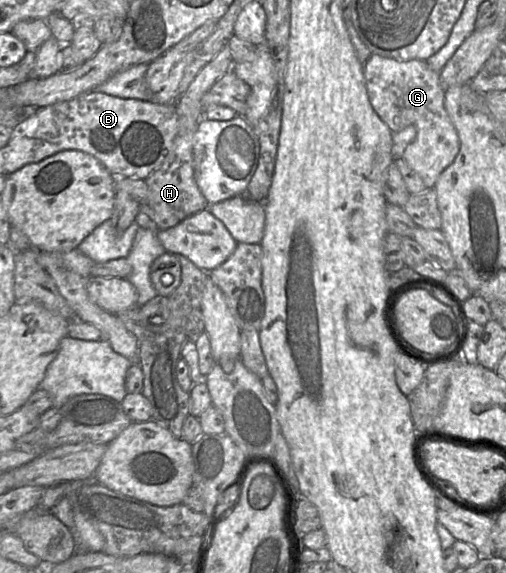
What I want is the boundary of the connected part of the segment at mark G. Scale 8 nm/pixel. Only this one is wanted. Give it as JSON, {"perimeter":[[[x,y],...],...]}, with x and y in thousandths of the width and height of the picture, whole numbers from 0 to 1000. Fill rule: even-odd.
{"perimeter":[[[735,94],[719,112],[719,136],[739,194],[775,230],[789,230],[810,218],[822,223],[822,239],[794,274],[832,309],[840,325],[856,328],[868,305],[897,281],[909,257],[903,229],[877,185],[879,159],[872,152],[870,129],[854,122],[840,105],[787,106]]]}

